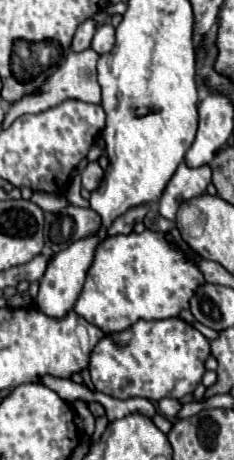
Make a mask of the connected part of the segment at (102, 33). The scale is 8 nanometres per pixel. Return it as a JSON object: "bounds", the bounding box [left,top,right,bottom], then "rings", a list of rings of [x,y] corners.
{"bounds":[92,24,114,54],"rings":[[[112,24],[98,26],[92,38],[92,50],[98,54],[106,54],[112,50],[112,46],[114,46],[114,26]]]}

